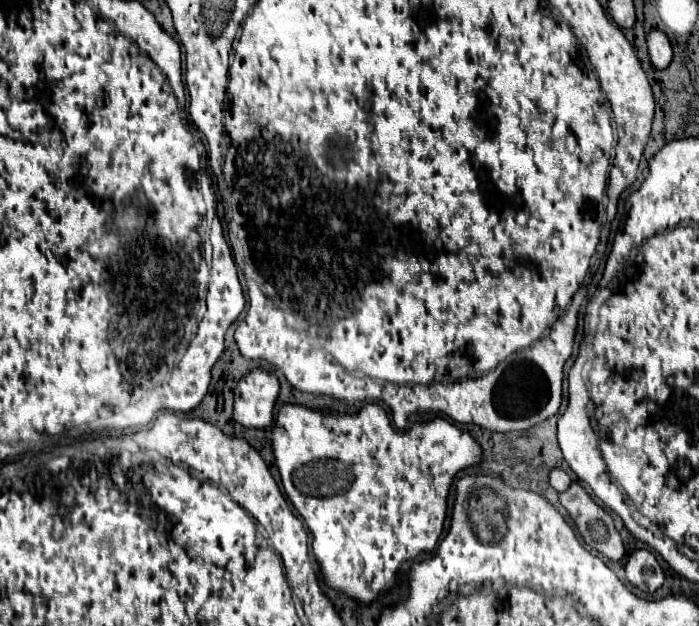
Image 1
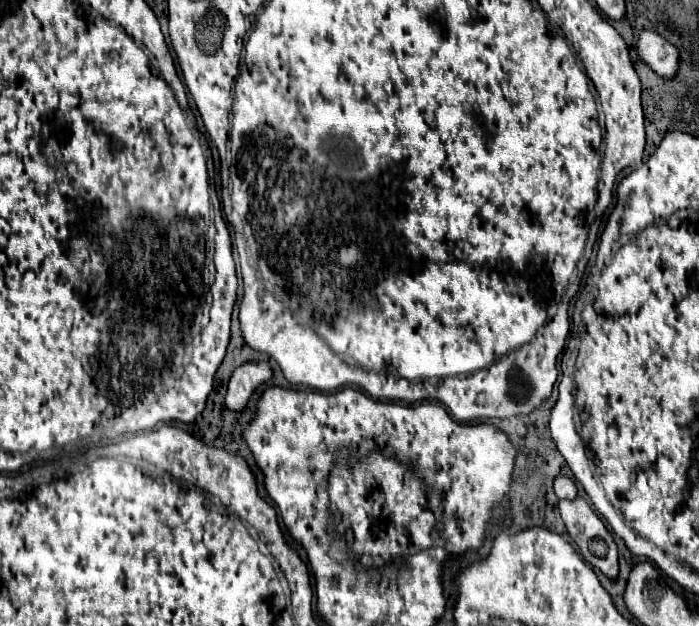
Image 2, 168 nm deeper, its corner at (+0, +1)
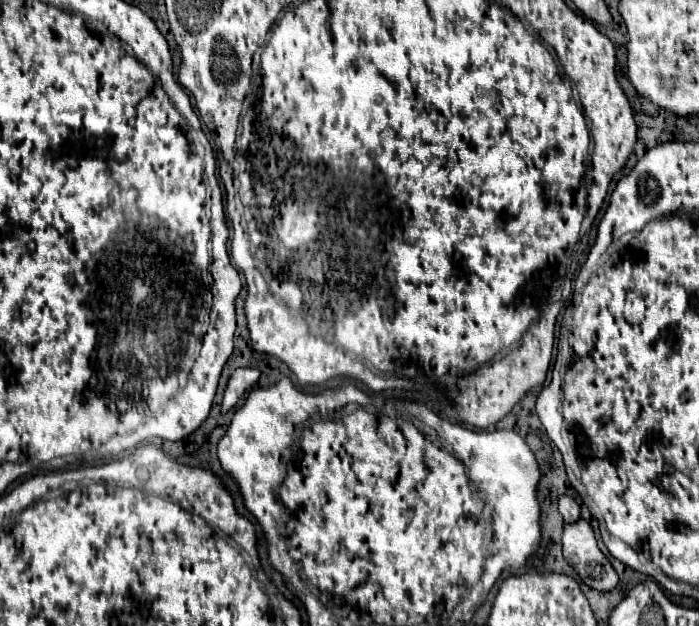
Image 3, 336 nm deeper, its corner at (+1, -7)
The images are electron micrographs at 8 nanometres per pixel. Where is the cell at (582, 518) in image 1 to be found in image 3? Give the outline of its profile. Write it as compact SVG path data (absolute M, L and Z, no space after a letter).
M586 520L564 526L562 550L564 560L576 570L586 586L598 592L610 592L618 586L618 574L600 552L594 530Z

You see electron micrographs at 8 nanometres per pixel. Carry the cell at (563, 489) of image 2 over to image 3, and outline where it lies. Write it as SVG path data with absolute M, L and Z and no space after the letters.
M562 496L560 498L560 514L564 516L564 522L576 522L580 518L580 506L576 504L574 498L570 496Z

